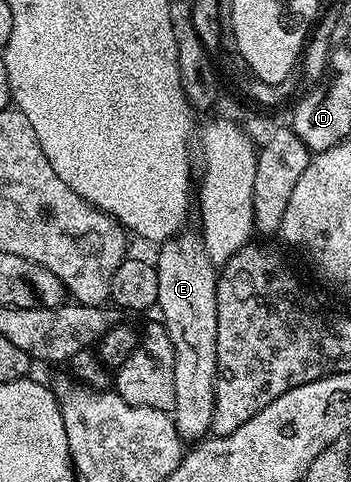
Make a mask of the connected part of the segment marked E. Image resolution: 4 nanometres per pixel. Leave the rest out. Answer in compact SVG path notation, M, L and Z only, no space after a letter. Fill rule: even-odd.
M180 231L159 246L160 254L154 257L154 264L158 271L158 299L155 308L160 309L159 320L164 326L164 330L170 335L170 343L174 347L174 407L171 415L172 421L176 425L176 430L180 433L181 438L196 437L200 439L205 436L213 428L216 420L216 368L218 367L218 307L216 306L216 278L218 276L218 265L212 261L210 255L207 254L203 239L199 232L186 233Z

